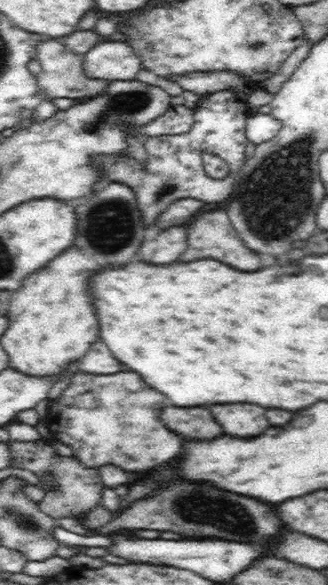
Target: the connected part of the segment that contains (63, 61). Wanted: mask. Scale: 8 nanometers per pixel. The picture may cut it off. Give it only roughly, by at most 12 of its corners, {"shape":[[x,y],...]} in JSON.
{"shape":[[39,45],[36,75],[49,98],[84,100],[109,81],[87,77],[81,55]]}

